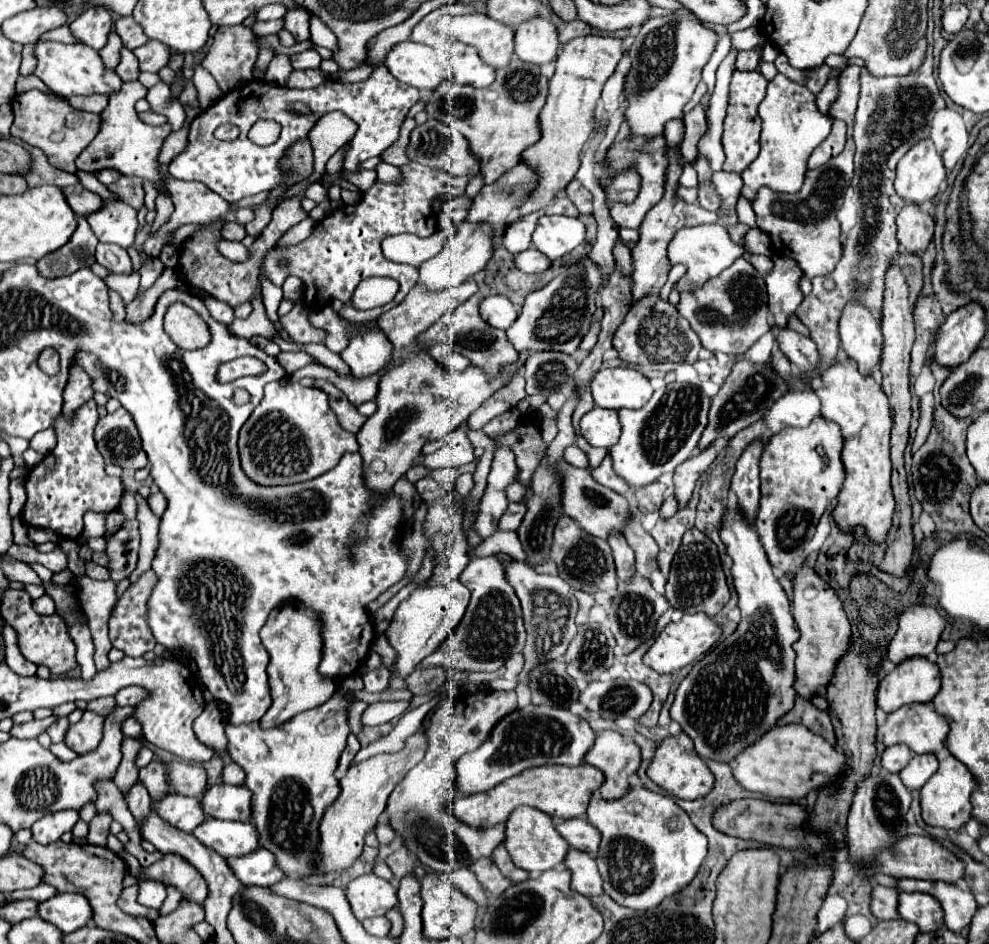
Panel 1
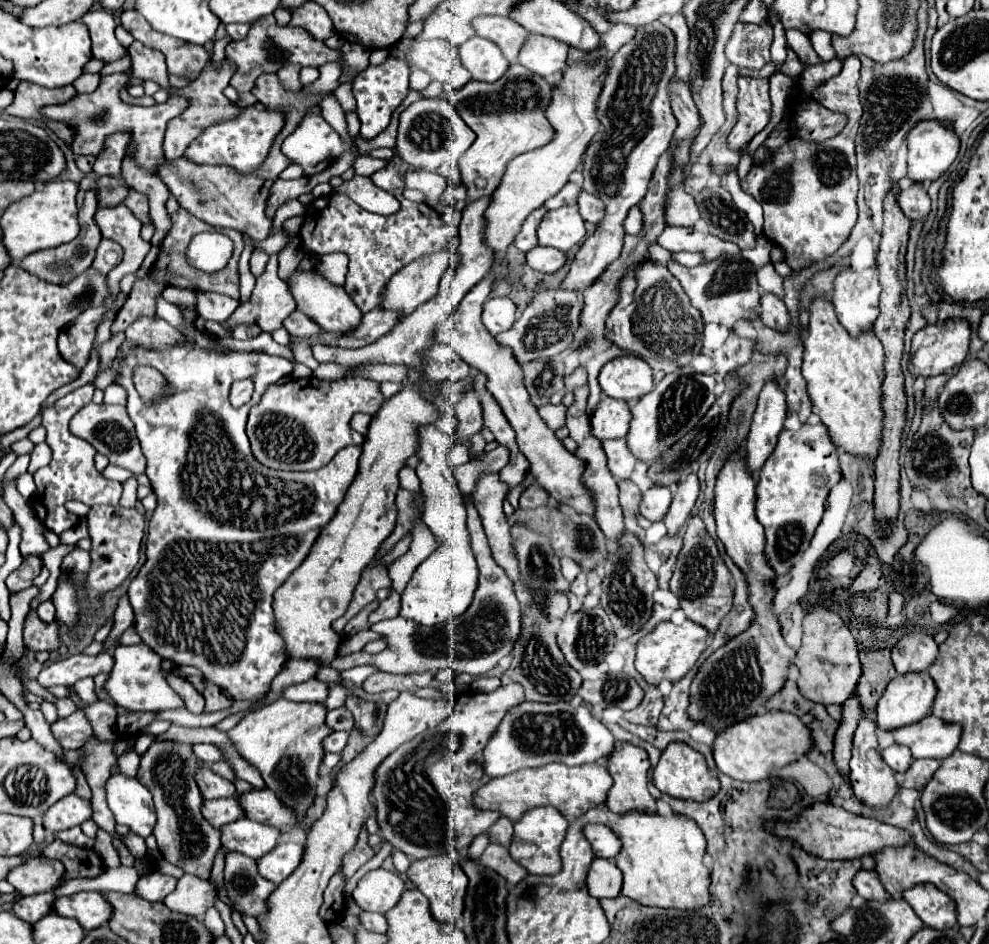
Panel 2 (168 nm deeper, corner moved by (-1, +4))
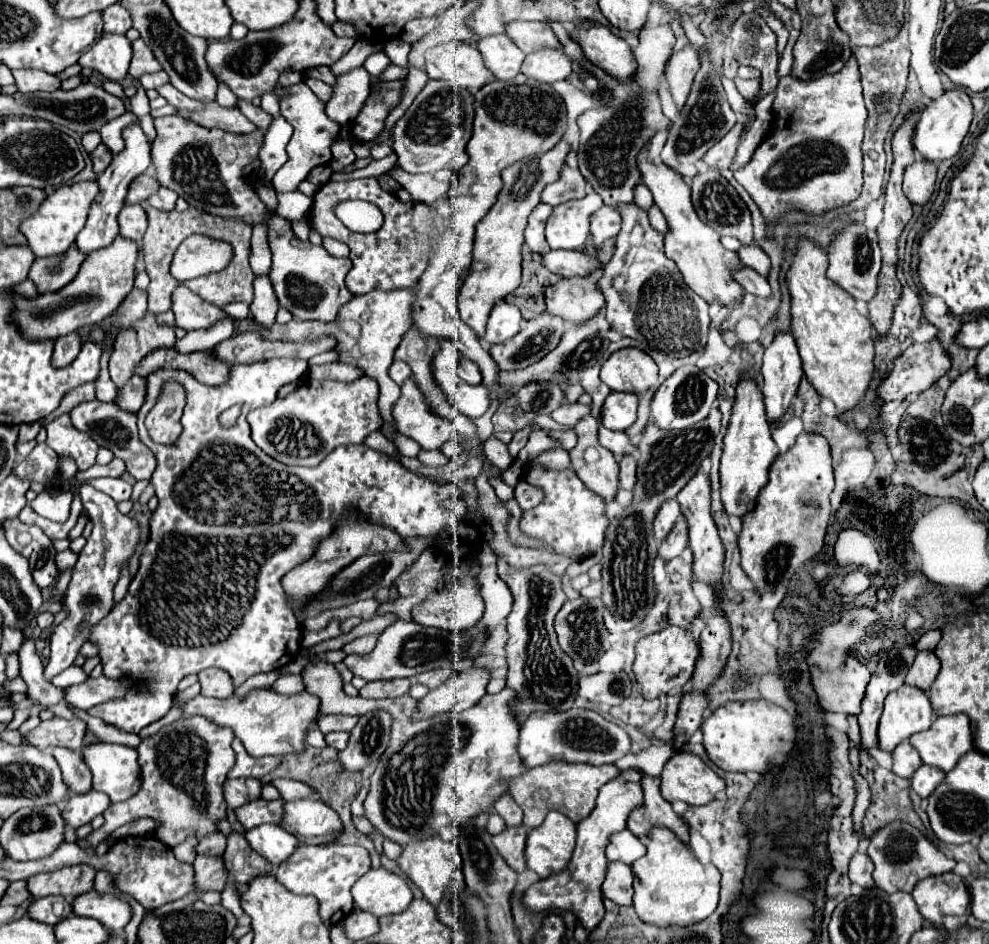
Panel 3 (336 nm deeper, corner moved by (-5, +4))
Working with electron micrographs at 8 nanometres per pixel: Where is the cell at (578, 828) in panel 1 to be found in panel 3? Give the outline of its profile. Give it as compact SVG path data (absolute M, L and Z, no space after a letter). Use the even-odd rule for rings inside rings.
M622 830L610 836L610 844L606 846L606 858L608 860L620 860L624 864L632 864L640 856L644 856L646 846L640 838L630 834L630 830Z

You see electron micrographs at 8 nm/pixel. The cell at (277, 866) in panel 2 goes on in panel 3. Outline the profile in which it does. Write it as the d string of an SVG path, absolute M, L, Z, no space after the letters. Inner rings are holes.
M298 842L294 854L278 866L276 880L284 884L290 892L316 896L320 902L320 918L330 928L350 916L354 906L350 890L354 882L368 870L370 870L370 854L362 846L342 846L342 844L312 846Z

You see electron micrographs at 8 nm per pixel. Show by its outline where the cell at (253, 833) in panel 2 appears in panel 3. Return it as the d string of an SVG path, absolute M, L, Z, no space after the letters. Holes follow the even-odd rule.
M264 824L250 828L244 832L244 836L250 848L260 856L264 856L272 866L282 864L292 854L292 850L296 850L298 844L298 838L282 830L282 826L278 824Z

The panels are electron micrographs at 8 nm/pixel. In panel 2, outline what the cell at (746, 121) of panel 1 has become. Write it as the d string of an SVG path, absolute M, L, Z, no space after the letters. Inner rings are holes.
M740 78L738 86L738 122L728 136L730 148L734 150L750 142L758 132L762 132L772 112L768 96L768 78Z

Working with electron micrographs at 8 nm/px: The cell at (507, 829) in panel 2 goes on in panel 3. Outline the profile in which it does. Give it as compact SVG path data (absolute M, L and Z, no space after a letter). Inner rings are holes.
M504 794L504 796L494 804L494 810L504 818L506 828L522 824L522 810L520 810L520 806L518 806L508 794Z

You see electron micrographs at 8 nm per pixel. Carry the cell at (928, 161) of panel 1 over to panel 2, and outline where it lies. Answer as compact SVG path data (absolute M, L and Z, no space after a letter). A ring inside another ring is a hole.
M926 118L908 134L908 178L914 182L936 180L954 162L960 138L958 134L938 122Z

